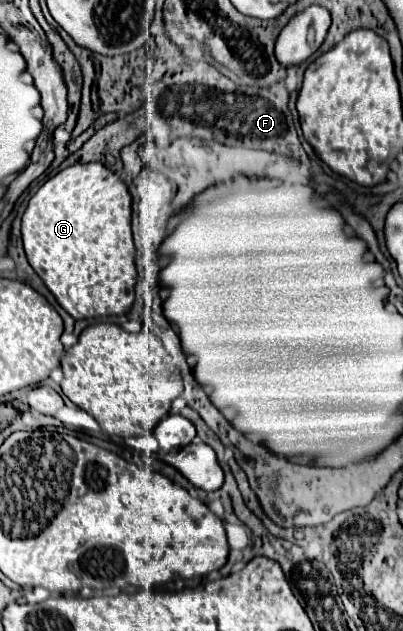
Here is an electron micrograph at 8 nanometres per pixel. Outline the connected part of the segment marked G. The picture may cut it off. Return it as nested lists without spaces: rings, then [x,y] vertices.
[[[102,163],[72,165],[48,179],[22,215],[28,263],[74,317],[122,315],[132,307],[136,263],[132,241],[132,195],[124,181]]]

